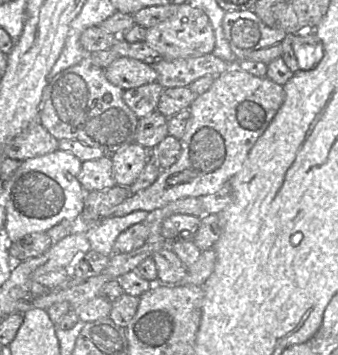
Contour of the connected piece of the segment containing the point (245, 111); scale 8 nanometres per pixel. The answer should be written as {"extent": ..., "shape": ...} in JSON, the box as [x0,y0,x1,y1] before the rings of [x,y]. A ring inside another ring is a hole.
{"extent":[111,67,284,216],"shape":[[[237,67],[216,76],[210,88],[205,93],[197,95],[188,108],[191,117],[187,131],[179,139],[181,152],[177,161],[169,168],[162,169],[152,185],[131,193],[115,208],[111,216],[125,216],[134,211],[150,212],[181,198],[197,198],[219,191],[241,170],[251,148],[275,117],[284,98],[284,89],[281,85],[267,77],[256,77]]]}

